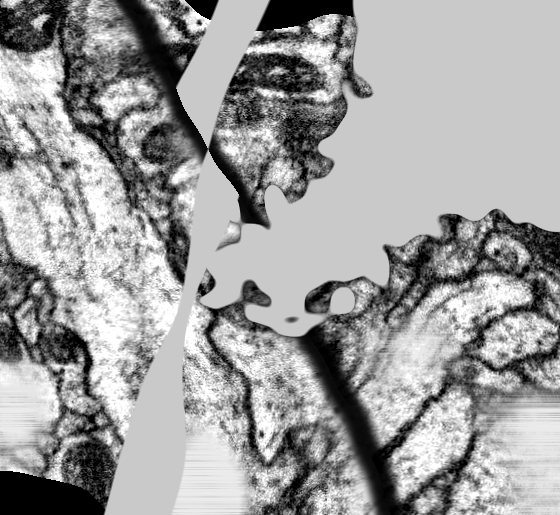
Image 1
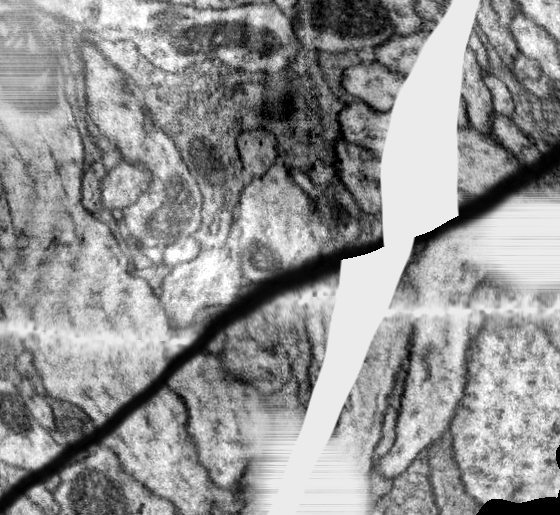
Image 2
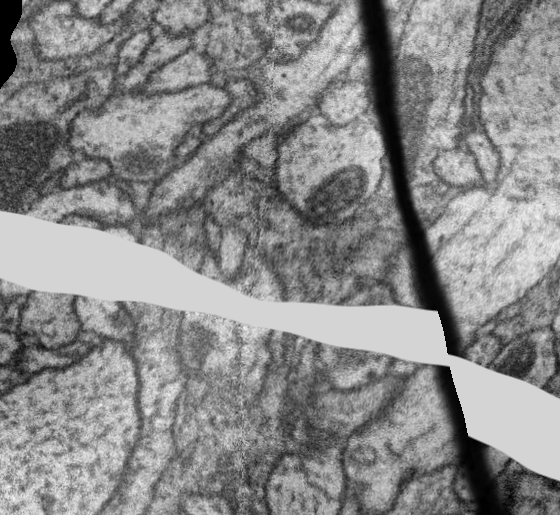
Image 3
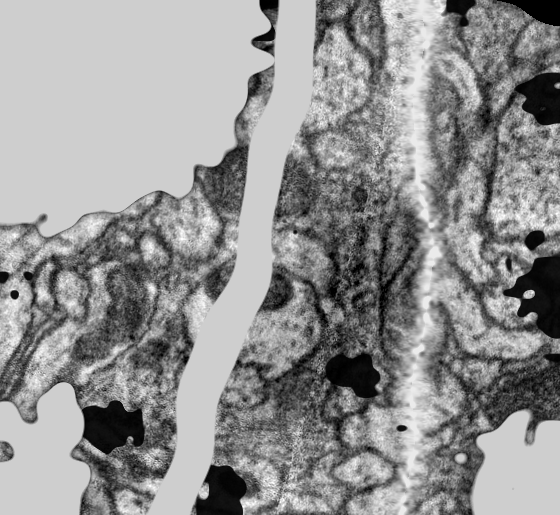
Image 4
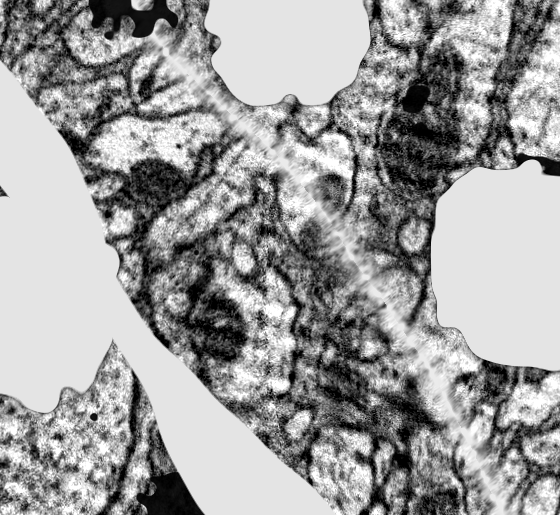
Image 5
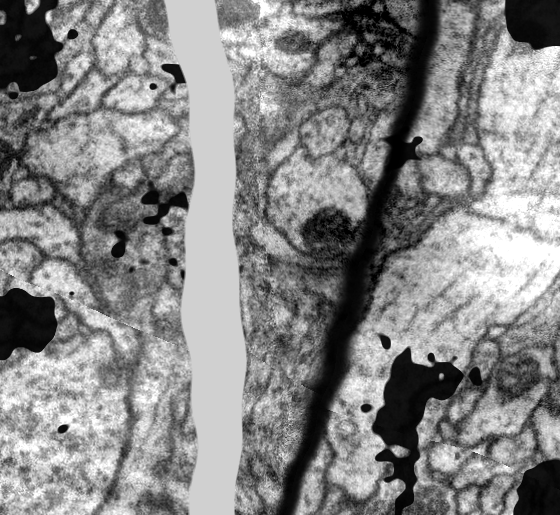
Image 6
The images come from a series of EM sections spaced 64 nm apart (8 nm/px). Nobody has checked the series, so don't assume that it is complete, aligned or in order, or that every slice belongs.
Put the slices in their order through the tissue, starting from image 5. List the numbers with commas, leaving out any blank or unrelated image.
5, 3, 6, 4, 2, 1

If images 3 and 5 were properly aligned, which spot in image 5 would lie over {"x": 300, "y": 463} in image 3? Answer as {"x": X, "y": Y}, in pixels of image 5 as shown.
{"x": 334, "y": 427}

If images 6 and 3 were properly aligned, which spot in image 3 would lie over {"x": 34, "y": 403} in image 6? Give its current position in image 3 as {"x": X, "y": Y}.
{"x": 43, "y": 414}

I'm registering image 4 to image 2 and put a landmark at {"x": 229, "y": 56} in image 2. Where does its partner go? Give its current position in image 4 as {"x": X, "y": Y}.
{"x": 156, "y": 451}

